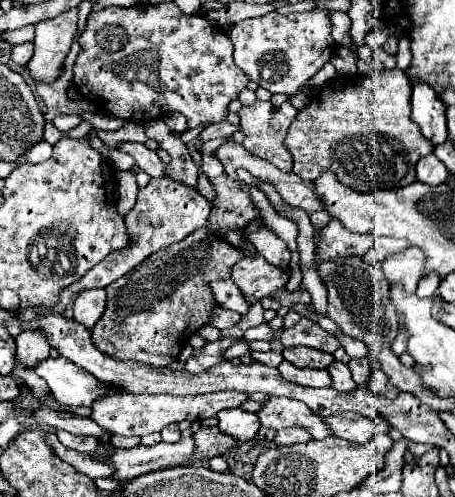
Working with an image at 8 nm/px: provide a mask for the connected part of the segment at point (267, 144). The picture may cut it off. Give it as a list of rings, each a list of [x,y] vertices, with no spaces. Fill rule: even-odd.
[[[255,100],[253,104],[249,106],[241,106],[241,110],[237,112],[237,116],[241,118],[241,130],[245,132],[245,140],[243,140],[243,146],[263,158],[263,160],[269,160],[271,164],[275,164],[279,170],[283,172],[291,172],[291,166],[293,166],[293,158],[289,154],[289,150],[285,148],[285,134],[287,134],[287,128],[289,124],[293,122],[297,110],[291,106],[291,102],[287,100],[285,104],[281,104],[279,108],[273,106],[271,102],[261,102],[261,100]]]

